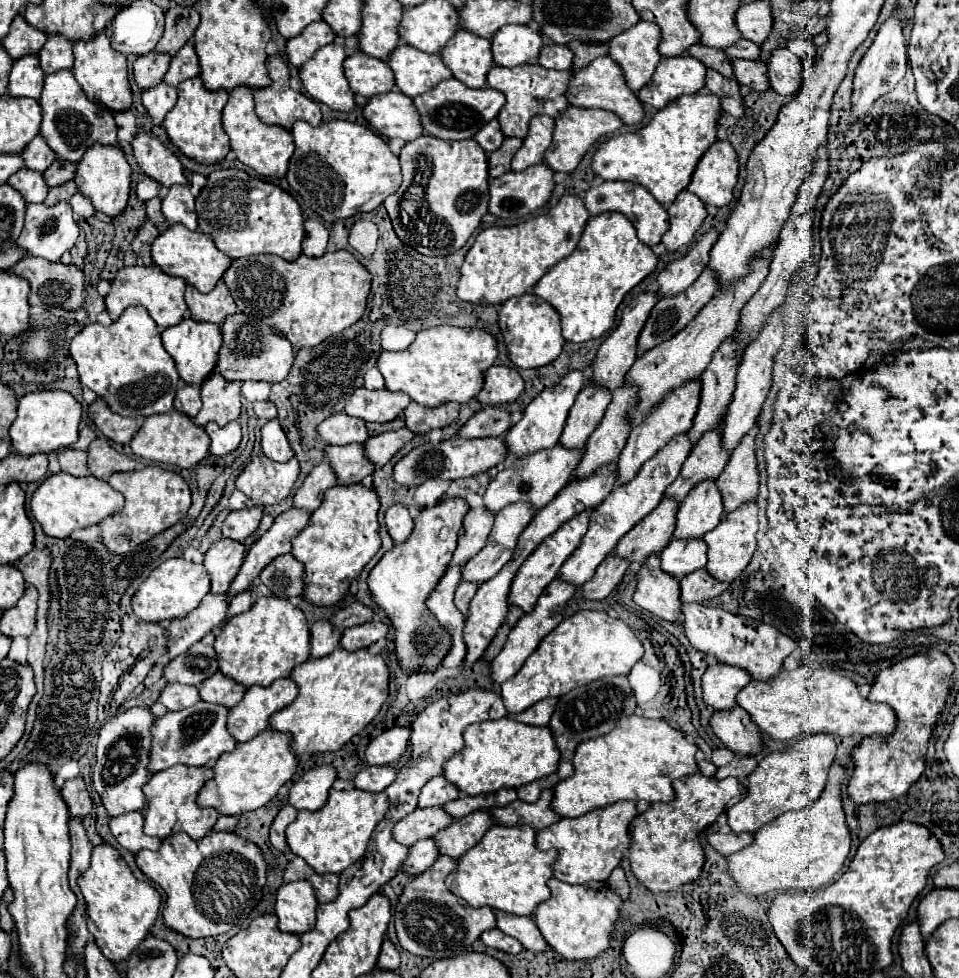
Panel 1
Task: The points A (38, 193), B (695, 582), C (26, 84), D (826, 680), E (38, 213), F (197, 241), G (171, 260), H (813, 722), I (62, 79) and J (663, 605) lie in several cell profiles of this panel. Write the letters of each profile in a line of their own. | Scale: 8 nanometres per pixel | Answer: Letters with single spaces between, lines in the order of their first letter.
A
B
C
D H
E
F G
I
J

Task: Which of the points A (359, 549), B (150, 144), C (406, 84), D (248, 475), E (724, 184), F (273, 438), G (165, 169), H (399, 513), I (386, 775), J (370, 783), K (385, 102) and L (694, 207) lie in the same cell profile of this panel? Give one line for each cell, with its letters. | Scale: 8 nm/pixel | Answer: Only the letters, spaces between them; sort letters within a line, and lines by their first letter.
A
B G
C
D
E
F
H
I J
K
L

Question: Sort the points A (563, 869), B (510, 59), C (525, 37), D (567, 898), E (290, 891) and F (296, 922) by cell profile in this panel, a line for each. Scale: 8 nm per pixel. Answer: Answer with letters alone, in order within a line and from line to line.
A
B C
D
E F

